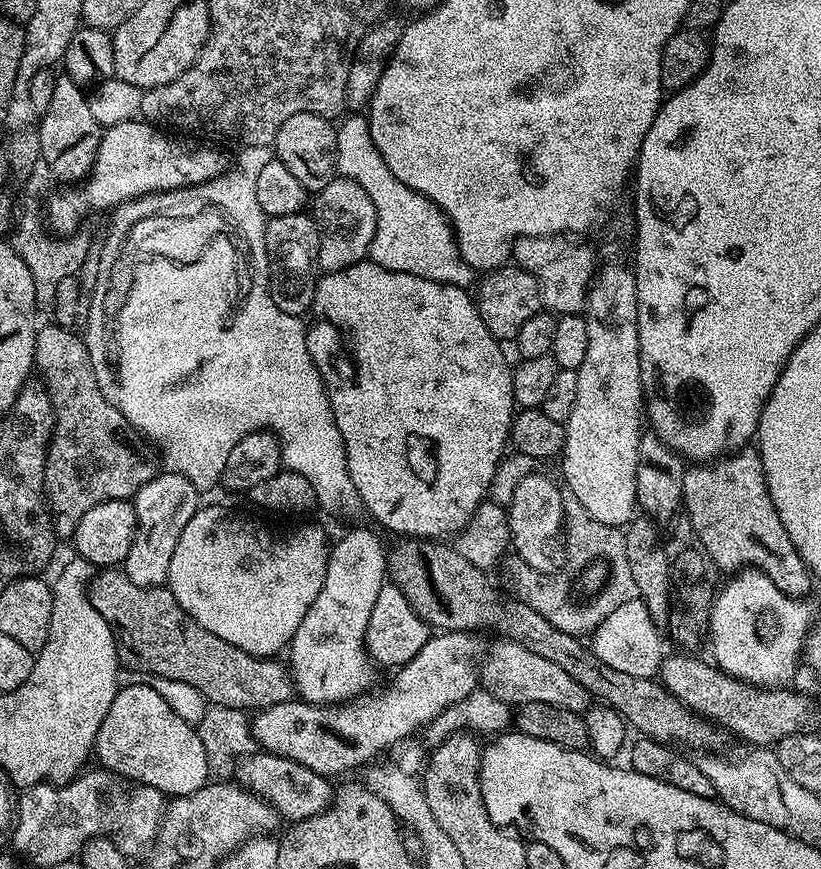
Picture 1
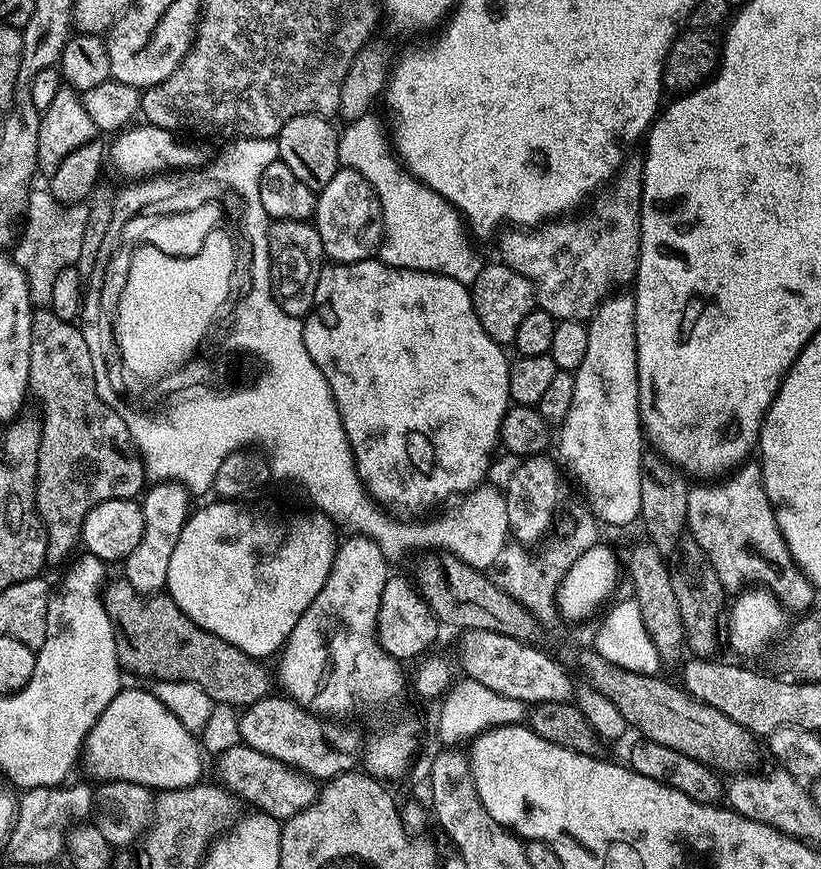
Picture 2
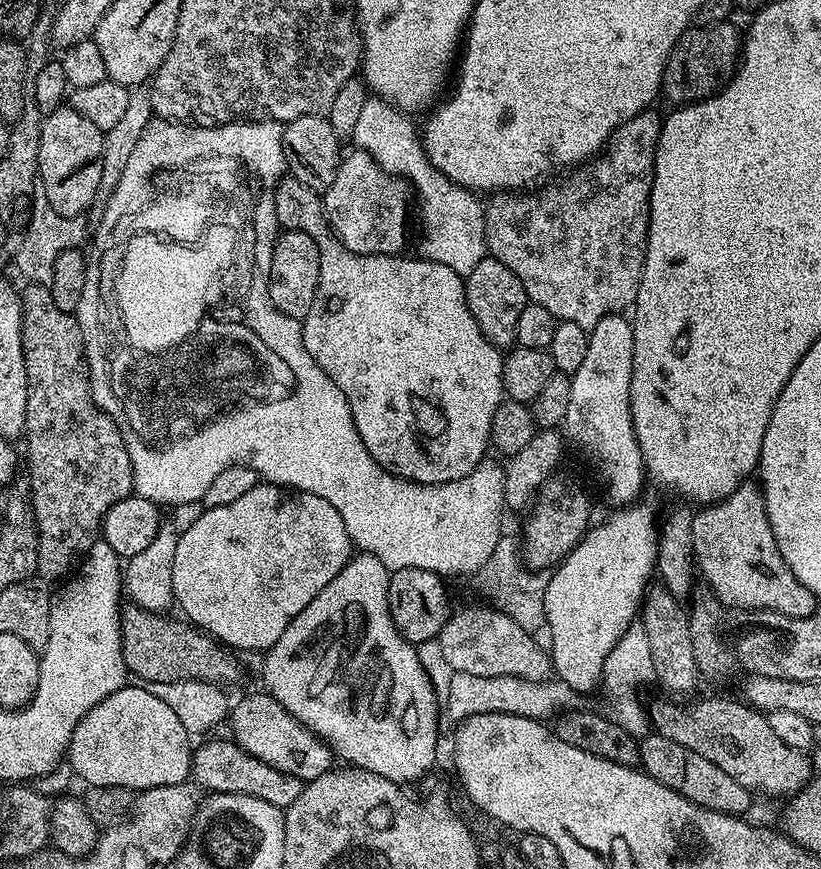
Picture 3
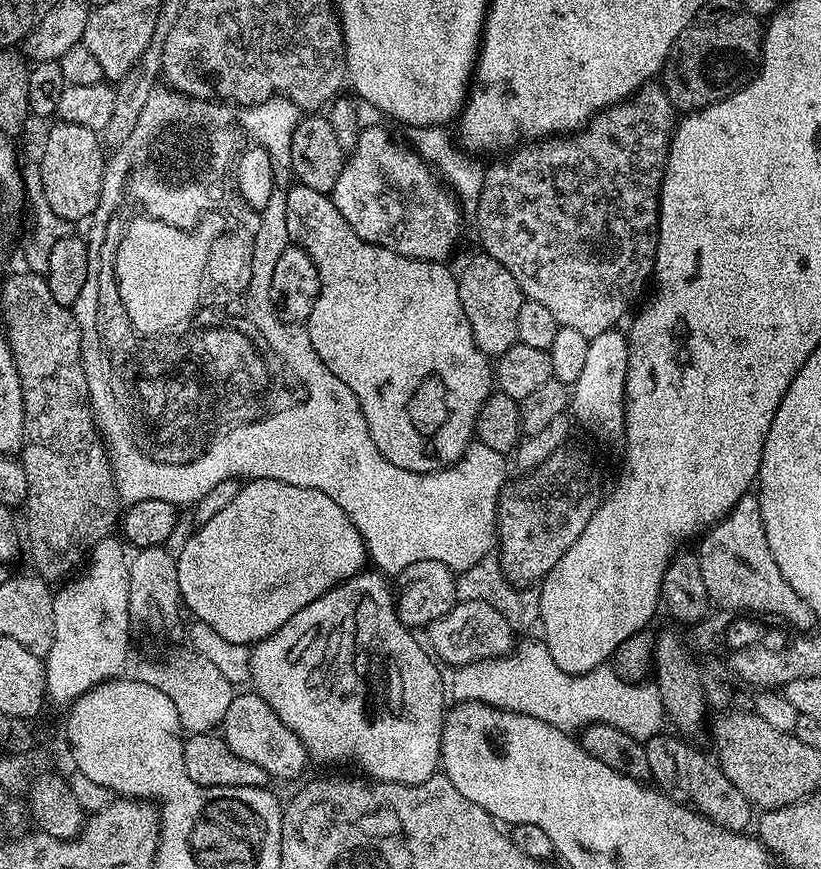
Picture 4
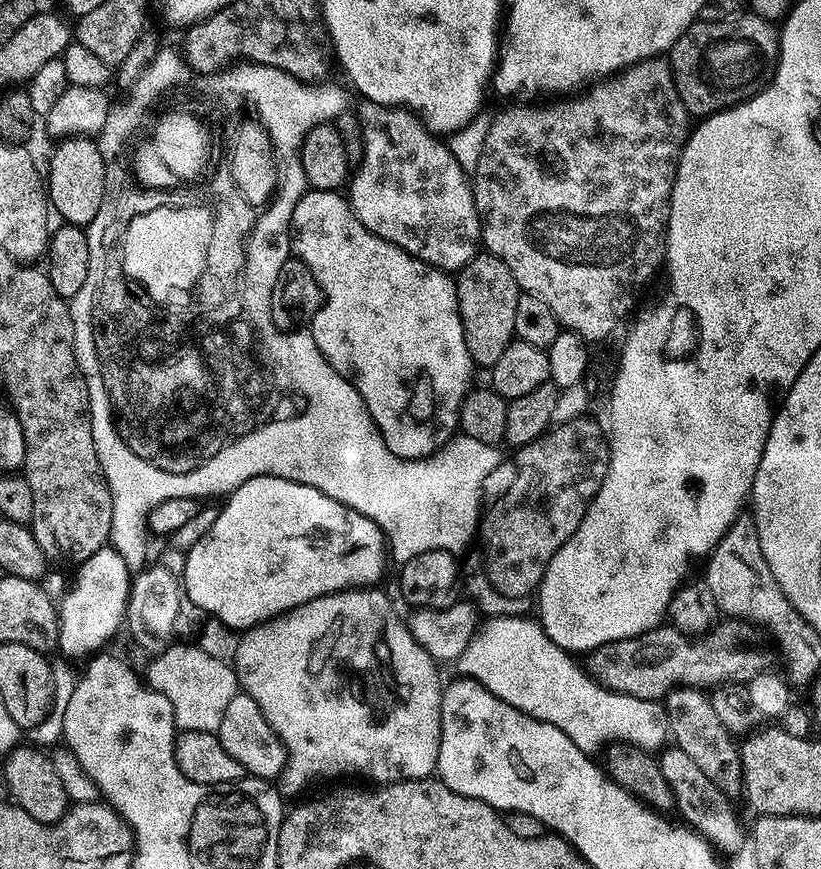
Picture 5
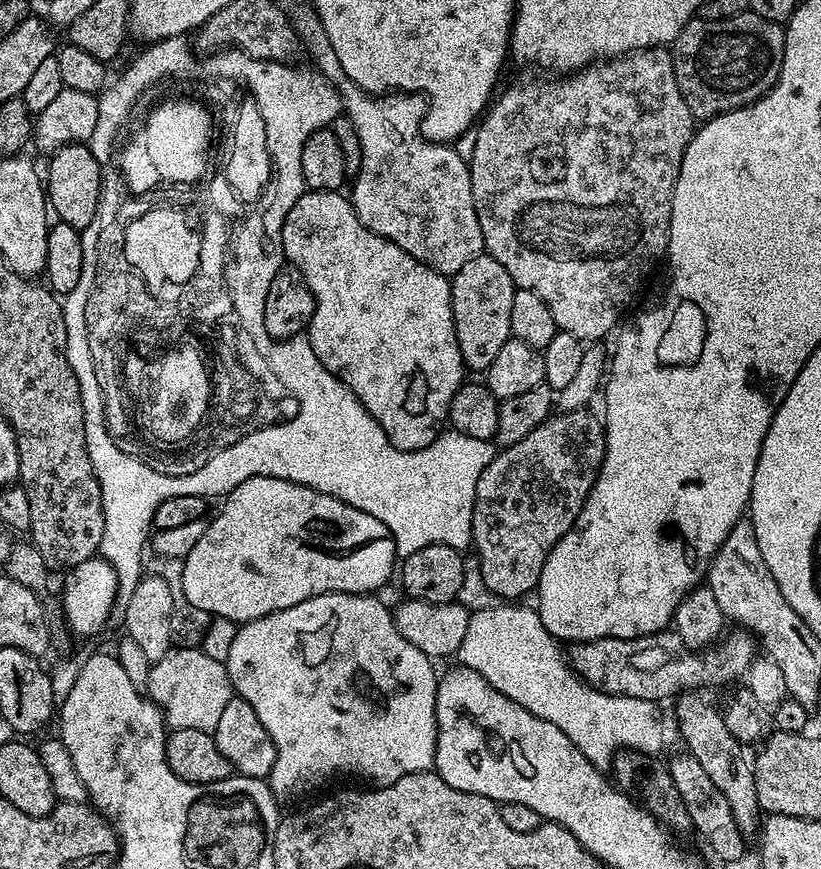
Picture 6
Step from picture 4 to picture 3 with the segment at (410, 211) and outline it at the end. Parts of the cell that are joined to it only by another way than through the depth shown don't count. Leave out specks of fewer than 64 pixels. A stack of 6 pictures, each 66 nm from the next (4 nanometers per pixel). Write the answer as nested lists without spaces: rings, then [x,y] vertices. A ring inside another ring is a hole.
[[[352,150],[352,153],[345,155],[341,159],[338,166],[338,174],[334,174],[334,182],[330,182],[330,186],[325,188],[322,193],[322,199],[324,202],[324,217],[328,219],[328,226],[332,229],[334,235],[339,238],[350,249],[351,252],[357,252],[363,256],[395,256],[403,253],[404,248],[404,223],[408,220],[408,192],[410,196],[410,185],[407,180],[403,178],[397,178],[384,171],[380,167],[378,162],[374,162],[374,158],[369,152],[362,152],[359,150]]]

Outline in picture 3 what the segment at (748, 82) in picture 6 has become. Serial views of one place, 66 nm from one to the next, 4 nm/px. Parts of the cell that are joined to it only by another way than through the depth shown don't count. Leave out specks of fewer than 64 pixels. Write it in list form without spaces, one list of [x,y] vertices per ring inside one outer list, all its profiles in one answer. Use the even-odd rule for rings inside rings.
[[[732,22],[706,26],[690,26],[674,42],[674,46],[668,55],[668,61],[664,67],[663,95],[669,96],[676,106],[683,106],[698,100],[704,100],[708,96],[714,96],[736,74],[736,69],[742,59],[742,32],[735,28]]]

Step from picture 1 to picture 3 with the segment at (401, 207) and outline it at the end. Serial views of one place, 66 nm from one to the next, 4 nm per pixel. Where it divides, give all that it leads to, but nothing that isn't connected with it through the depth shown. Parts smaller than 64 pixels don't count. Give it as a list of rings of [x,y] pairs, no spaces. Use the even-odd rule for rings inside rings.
[[[369,98],[354,125],[351,143],[356,143],[353,145],[359,151],[369,152],[385,172],[407,180],[415,195],[420,195],[420,224],[424,233],[420,236],[419,255],[430,262],[442,262],[442,266],[450,266],[450,270],[467,278],[470,270],[489,255],[485,205],[477,193],[447,180],[429,162],[417,125],[415,128],[403,115],[407,116],[388,101]]]

